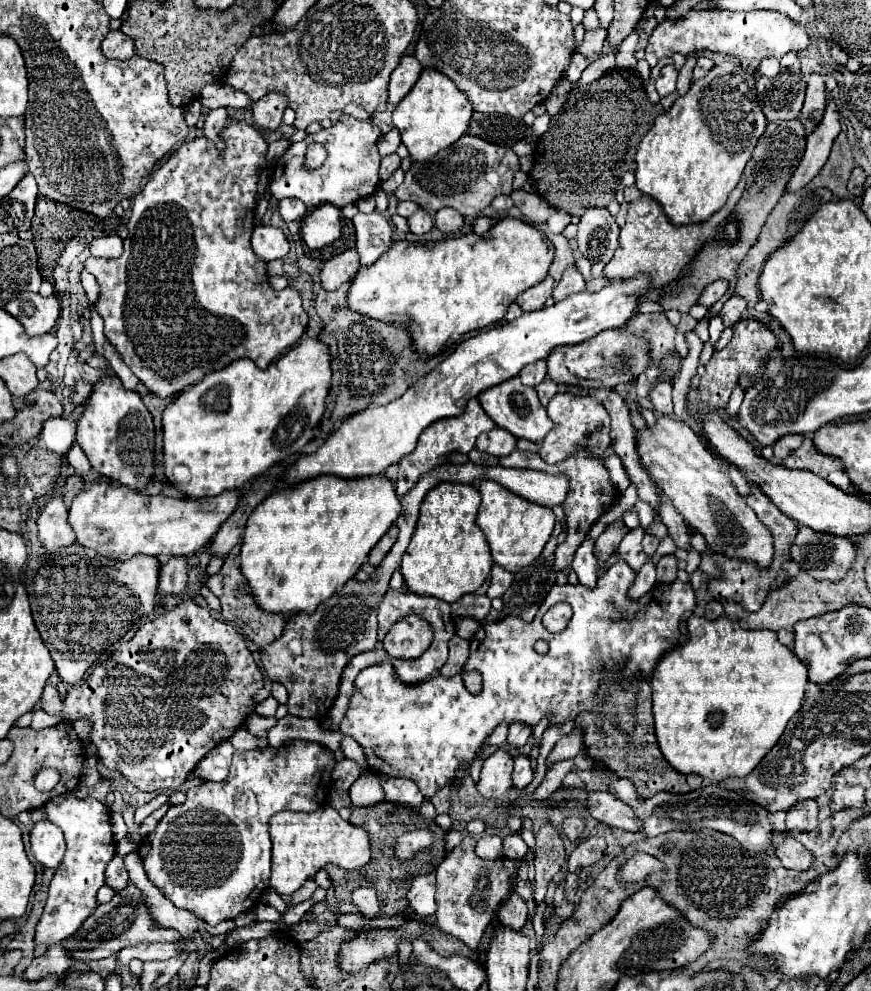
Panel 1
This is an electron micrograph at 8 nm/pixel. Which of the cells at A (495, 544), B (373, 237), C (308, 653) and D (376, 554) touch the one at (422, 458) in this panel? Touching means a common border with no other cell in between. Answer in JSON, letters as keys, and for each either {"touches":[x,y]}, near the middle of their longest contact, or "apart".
{"A":"apart","B":"apart","C":{"touches":[420,478]},"D":"apart"}

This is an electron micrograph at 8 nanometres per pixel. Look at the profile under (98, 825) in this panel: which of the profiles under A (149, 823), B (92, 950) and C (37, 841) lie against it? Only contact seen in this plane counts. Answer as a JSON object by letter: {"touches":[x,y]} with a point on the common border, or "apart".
{"A":"apart","B":{"touches":[81,924]},"C":{"touches":[63,838]}}

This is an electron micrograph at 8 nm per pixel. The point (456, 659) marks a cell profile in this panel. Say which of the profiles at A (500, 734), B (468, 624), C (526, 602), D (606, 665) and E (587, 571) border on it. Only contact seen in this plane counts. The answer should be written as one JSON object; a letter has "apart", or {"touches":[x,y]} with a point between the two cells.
{"A":"apart","B":{"touches":[462,636]},"C":"apart","D":{"touches":[463,665]},"E":"apart"}

